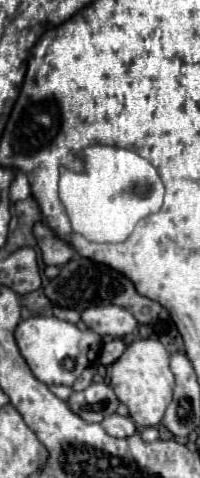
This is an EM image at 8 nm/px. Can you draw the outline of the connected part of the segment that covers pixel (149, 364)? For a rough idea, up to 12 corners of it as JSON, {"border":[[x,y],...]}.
{"border":[[138,339],[108,369],[138,427],[162,421],[174,391],[170,353]]}

